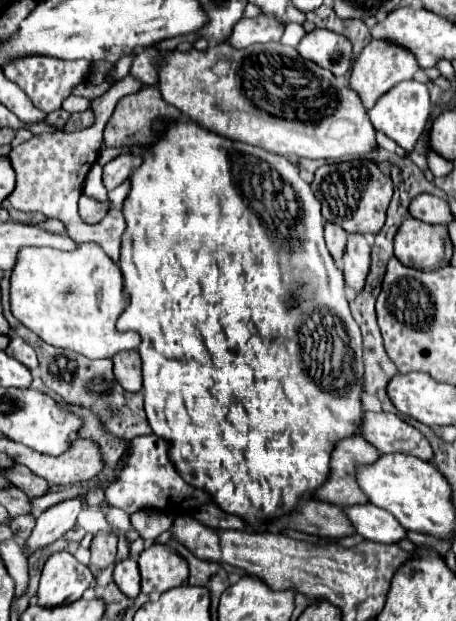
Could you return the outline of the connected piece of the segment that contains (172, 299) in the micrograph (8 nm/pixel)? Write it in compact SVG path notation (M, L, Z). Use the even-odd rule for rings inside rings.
M156 120L154 132L156 132L156 142L146 146L146 150L142 152L142 164L130 176L130 192L122 206L126 232L122 236L122 254L118 266L124 274L124 294L128 296L128 304L116 320L116 328L134 330L142 336L142 344L138 352L142 356L144 410L148 414L152 432L170 442L168 456L176 466L176 470L186 478L188 484L208 490L214 502L220 508L224 508L224 512L244 516L248 526L252 530L258 530L268 520L276 516L284 516L290 510L294 510L300 498L308 498L310 492L316 486L320 486L320 482L324 482L324 478L328 476L332 442L346 438L348 434L360 432L358 422L362 420L362 408L360 408L362 386L360 382L356 382L356 386L350 386L354 380L362 380L360 378L362 366L358 362L358 354L362 352L360 328L350 314L342 270L336 266L334 258L330 256L324 244L324 236L322 236L324 218L320 214L320 202L314 198L310 184L306 184L300 178L298 166L288 162L284 156L276 156L262 148L240 144L220 134L214 134L192 120L176 120L176 122Z

